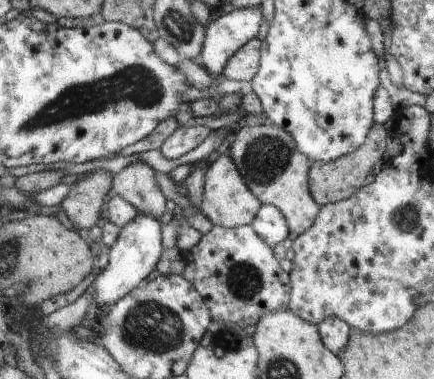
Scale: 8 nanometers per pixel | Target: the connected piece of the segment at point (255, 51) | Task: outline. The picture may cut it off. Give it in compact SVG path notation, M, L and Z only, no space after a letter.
M257 37L250 39L231 56L221 75L233 81L251 81L260 69L261 47L262 41Z

